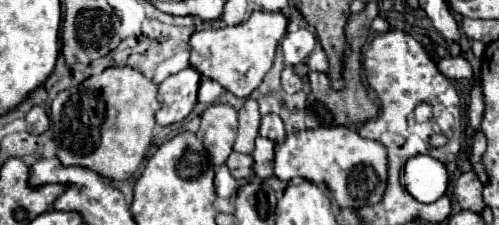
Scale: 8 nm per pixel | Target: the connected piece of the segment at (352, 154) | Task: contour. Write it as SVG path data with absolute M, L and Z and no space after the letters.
M347 126L317 128L287 134L283 144L275 148L275 176L291 180L301 176L315 184L327 184L327 190L341 208L361 208L379 204L387 188L387 148L377 140L359 136Z

